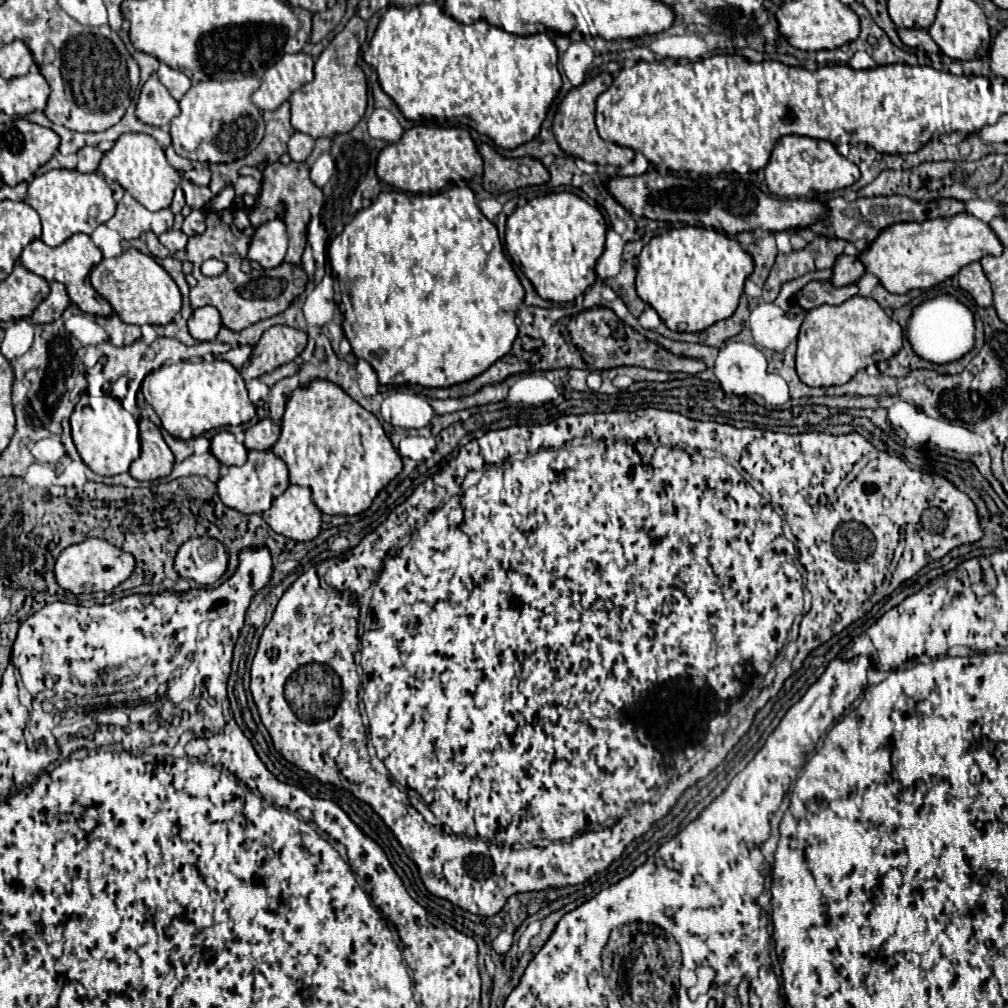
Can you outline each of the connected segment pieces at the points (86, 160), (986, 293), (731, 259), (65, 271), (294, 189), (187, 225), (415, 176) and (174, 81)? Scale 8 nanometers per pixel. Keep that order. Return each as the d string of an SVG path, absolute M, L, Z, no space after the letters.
M93 146L81 148L81 150L77 152L77 158L79 158L77 170L79 170L79 172L95 172L97 166L99 166L101 156L103 156L103 154L101 154L97 148L93 148Z
M971 262L971 264L963 266L963 268L957 272L957 280L959 280L959 286L973 296L973 300L977 302L977 306L987 308L987 306L993 304L991 284L989 284L989 280L985 278L983 268L981 268L979 262Z
M697 226L673 228L643 246L637 266L637 294L657 310L667 328L703 332L735 312L751 268L751 256L737 240Z
M75 234L75 236L71 236L67 242L63 242L61 246L55 246L55 248L43 244L41 240L33 240L31 244L27 244L27 246L23 248L23 252L21 252L21 256L19 256L19 262L21 262L27 270L31 270L33 274L43 276L47 282L57 280L57 282L65 284L71 302L75 302L75 304L81 308L81 312L87 312L87 314L93 314L93 316L105 316L105 318L109 318L109 316L113 314L111 304L109 304L103 296L99 296L99 294L95 292L95 288L91 286L91 282L89 282L89 274L91 274L93 266L97 266L101 260L103 260L101 250L91 242L91 238L89 238L87 234Z
M281 162L269 164L265 168L265 178L261 182L261 196L259 200L255 198L243 198L247 208L253 208L253 212L249 214L251 222L267 222L269 218L275 218L275 214L279 214L279 206L285 202L285 224L287 224L287 232L289 236L289 248L285 262L289 264L301 264L301 254L305 250L307 244L307 226L313 215L319 214L324 205L324 195L321 188L315 186L309 180L309 170L303 162L289 162L287 166Z
M191 210L191 214L183 220L181 230L183 230L187 236L203 234L203 232L205 232L205 216L203 216L203 210Z
M413 126L403 132L399 142L387 144L377 158L379 180L413 194L435 194L453 184L457 178L469 182L481 174L483 158L479 156L475 142L465 128Z
M161 64L161 66L159 66L157 78L159 78L159 82L169 90L169 94L171 94L175 100L181 100L183 94L191 88L191 80L189 80L183 72L173 70L173 68L169 68L167 64Z

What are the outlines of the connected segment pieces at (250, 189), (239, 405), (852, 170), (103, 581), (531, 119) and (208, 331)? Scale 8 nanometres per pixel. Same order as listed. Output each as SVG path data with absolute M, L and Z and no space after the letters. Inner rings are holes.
M239 176L239 180L235 182L235 194L237 196L243 196L243 194L251 194L255 196L259 192L259 184L255 182L253 176Z
M225 360L161 366L159 370L145 376L141 392L157 412L163 428L179 440L197 438L203 432L221 426L239 426L255 418L255 406L247 396L241 374Z
M783 136L765 166L765 182L771 194L779 198L805 198L807 192L831 192L837 188L851 186L859 178L859 168L841 156L835 146L827 140L815 140L807 136Z
M87 538L79 544L65 548L59 554L59 558L55 562L55 580L63 590L67 590L75 596L99 592L99 590L111 592L115 586L119 586L123 580L127 580L131 576L133 568L135 568L135 558L127 556L127 552L115 548L107 540Z
M437 2L413 8L391 6L381 16L377 32L369 42L369 50L365 52L365 62L375 68L381 88L393 98L407 120L415 124L433 120L437 124L469 126L507 150L531 142L539 134L549 106L561 90L557 46L547 34L541 32L531 36L517 36L487 24L485 20L477 20L467 26L465 38L463 24L449 18Z
M203 306L193 310L191 318L187 320L189 334L199 342L211 342L215 340L219 328L221 328L221 316L213 306Z

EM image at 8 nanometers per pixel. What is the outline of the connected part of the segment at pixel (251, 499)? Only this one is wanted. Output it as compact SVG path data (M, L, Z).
M249 450L247 462L243 466L231 466L227 476L223 476L217 482L217 492L219 492L219 498L223 500L223 504L241 514L265 512L271 506L273 498L281 496L287 488L289 488L287 466L271 450L265 450L265 452Z

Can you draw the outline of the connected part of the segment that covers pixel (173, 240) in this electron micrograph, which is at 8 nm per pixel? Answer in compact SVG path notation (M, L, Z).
M167 230L159 236L159 242L169 250L169 254L175 254L177 250L183 250L187 244L187 236L181 230Z

